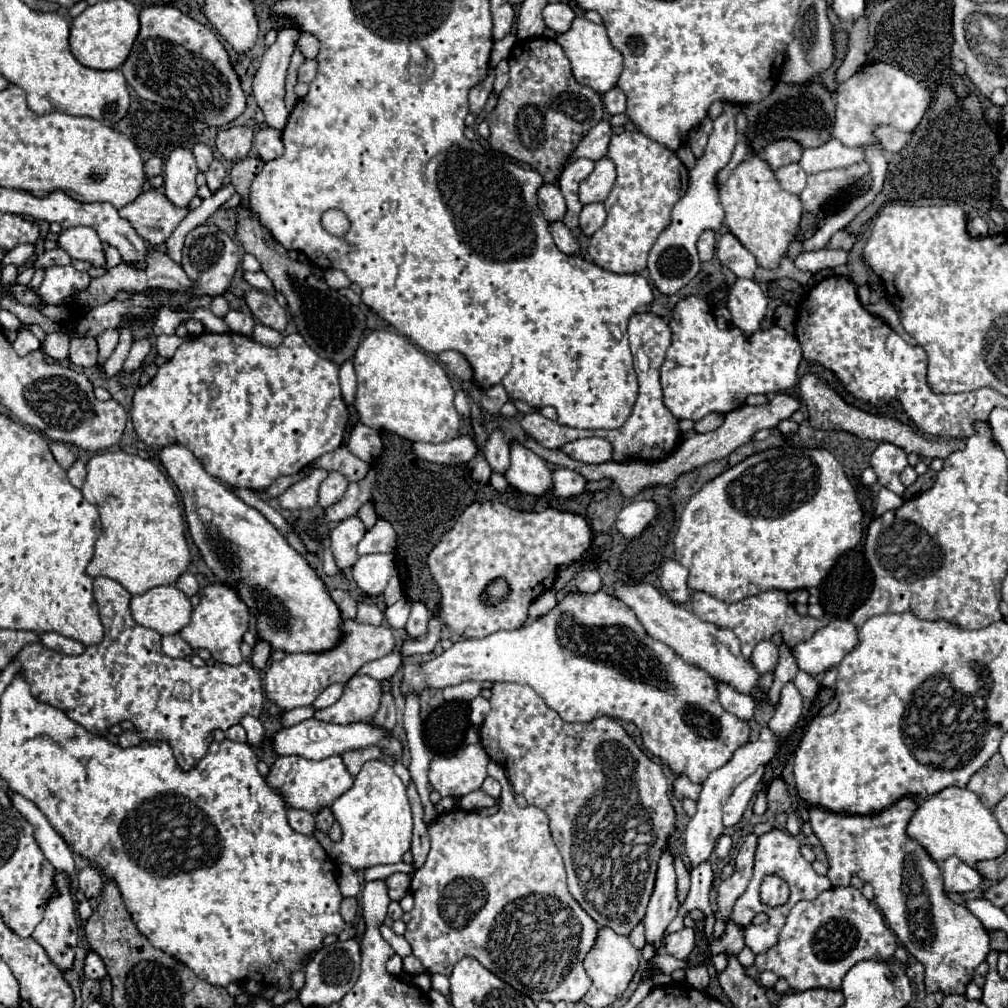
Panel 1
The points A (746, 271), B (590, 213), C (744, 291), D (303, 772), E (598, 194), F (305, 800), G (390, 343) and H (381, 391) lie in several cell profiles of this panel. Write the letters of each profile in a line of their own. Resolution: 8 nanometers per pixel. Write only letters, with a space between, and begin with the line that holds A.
A
B
C
D F
E
G H

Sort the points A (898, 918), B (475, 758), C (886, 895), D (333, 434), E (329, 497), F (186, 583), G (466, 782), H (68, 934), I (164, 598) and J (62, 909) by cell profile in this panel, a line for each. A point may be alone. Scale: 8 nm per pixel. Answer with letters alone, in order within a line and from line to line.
A C
B G
D
E
F
H J
I

